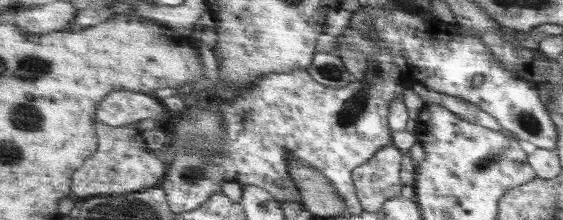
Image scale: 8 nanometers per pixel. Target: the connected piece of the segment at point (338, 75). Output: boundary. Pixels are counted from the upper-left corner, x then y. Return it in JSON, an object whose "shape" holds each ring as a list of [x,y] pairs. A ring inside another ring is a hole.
{"shape":[[[318,52],[312,65],[305,70],[315,81],[335,90],[354,80],[340,59],[340,56],[333,52]]]}

